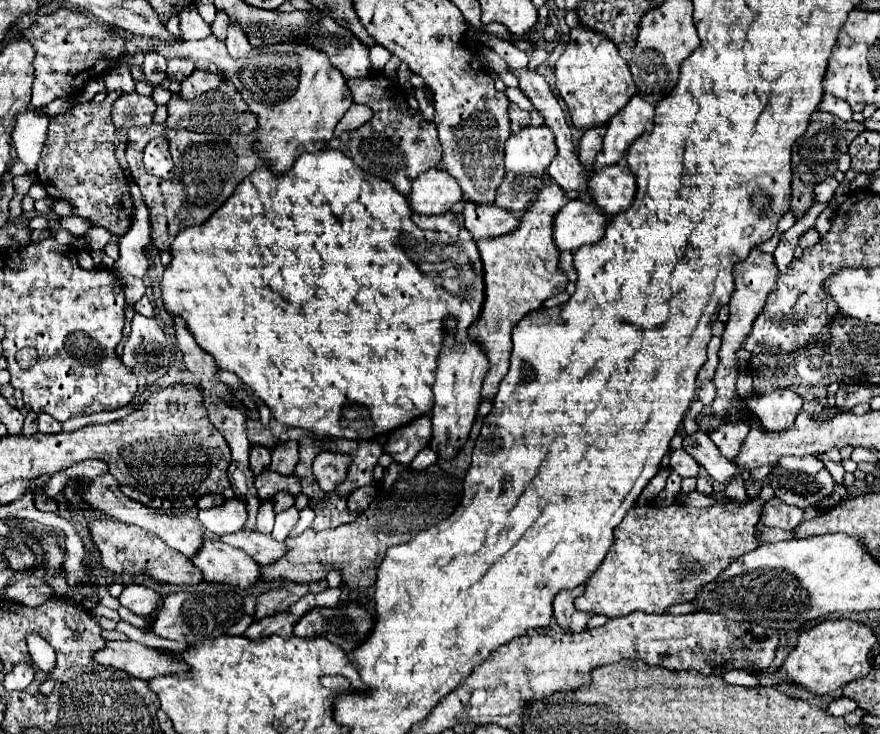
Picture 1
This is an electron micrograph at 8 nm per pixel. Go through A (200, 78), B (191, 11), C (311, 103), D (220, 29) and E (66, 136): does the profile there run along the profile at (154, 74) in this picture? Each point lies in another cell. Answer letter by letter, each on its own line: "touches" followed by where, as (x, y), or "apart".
A: apart
B: apart
C: touches (161, 55)
D: apart
E: apart

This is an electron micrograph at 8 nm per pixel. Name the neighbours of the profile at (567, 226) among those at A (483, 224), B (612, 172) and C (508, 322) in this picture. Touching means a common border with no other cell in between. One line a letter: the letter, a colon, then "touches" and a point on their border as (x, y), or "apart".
A: apart
B: touches (600, 209)
C: touches (552, 227)

